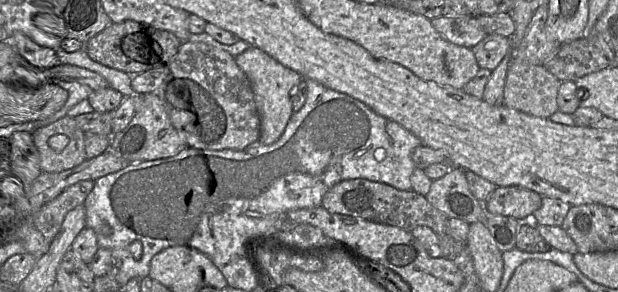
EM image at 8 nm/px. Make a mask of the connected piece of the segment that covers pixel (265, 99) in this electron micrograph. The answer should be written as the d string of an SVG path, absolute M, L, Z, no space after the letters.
M251 46L234 58L238 67L249 80L255 96L256 107L260 117L259 141L265 145L272 144L282 135L294 112L291 101L293 90L304 78L256 47Z

